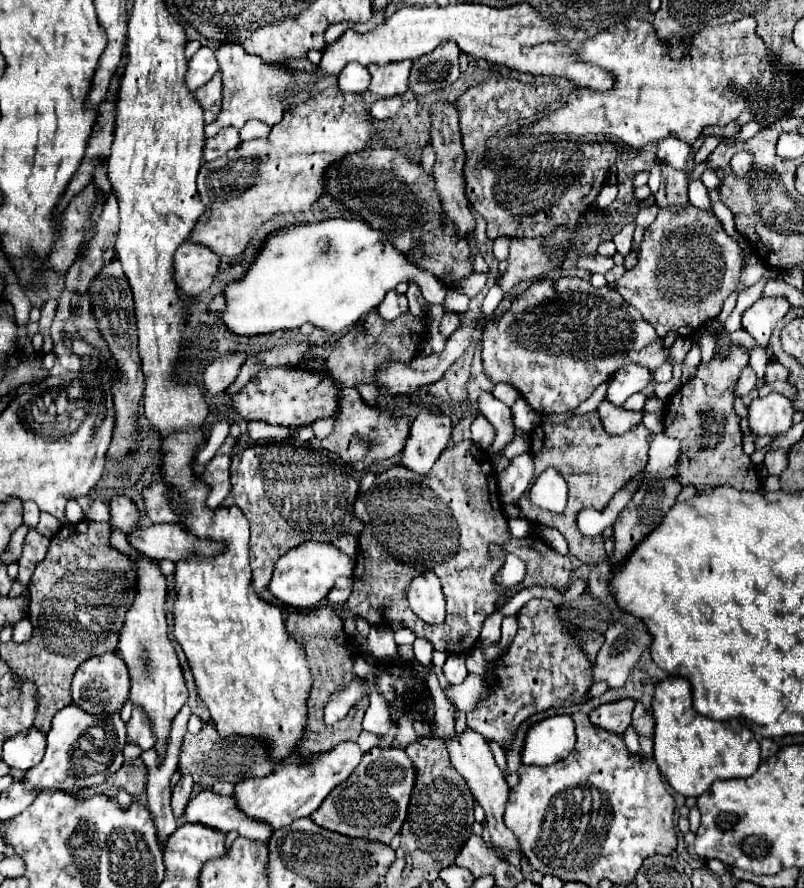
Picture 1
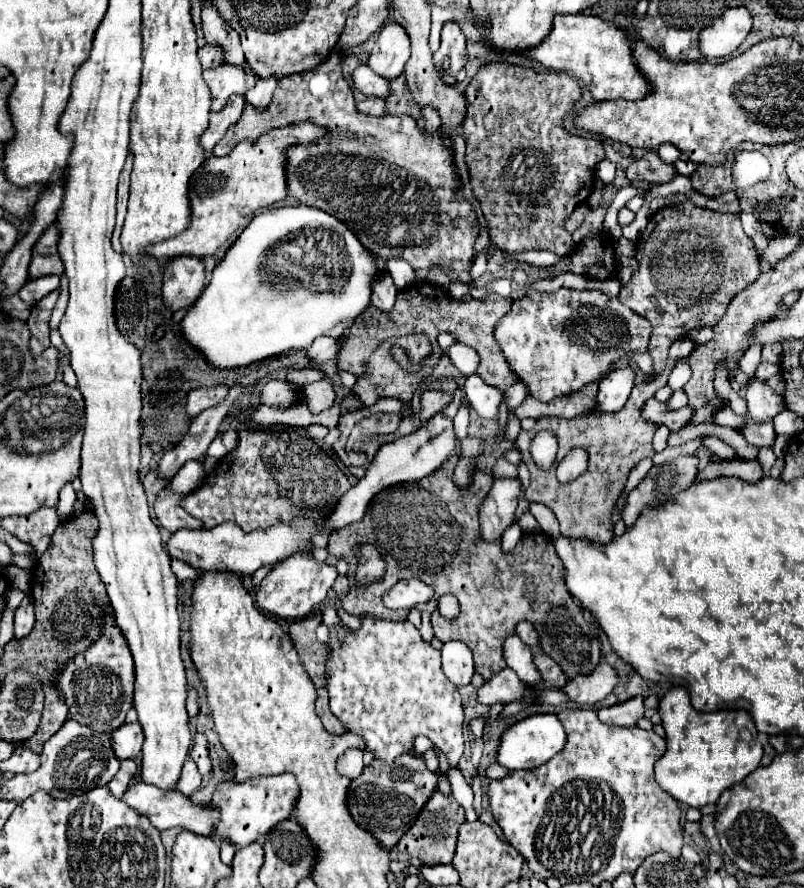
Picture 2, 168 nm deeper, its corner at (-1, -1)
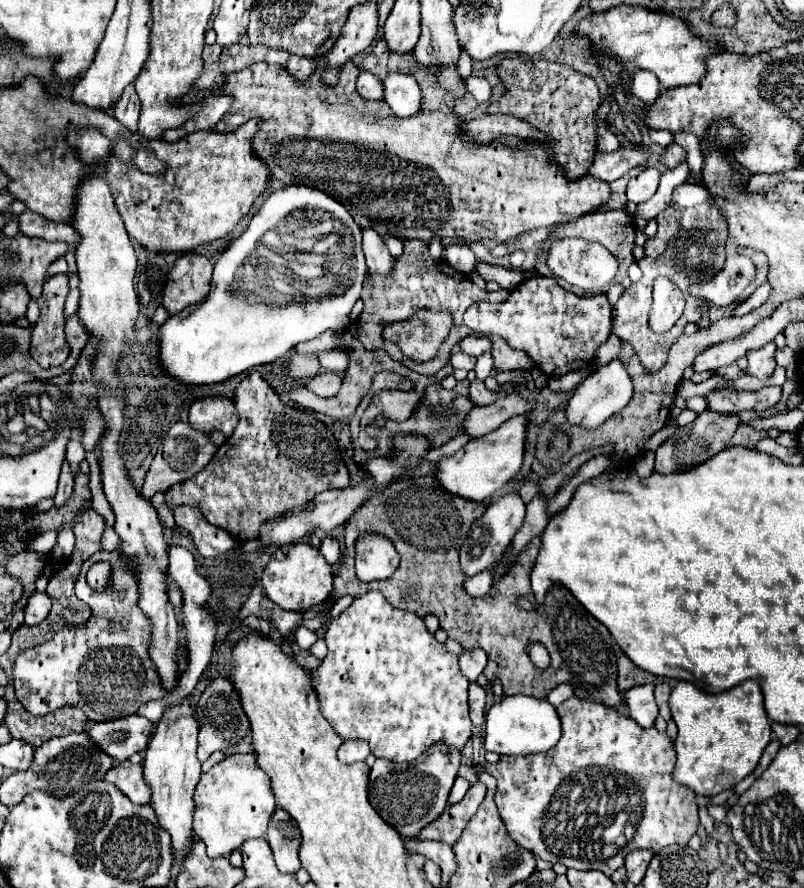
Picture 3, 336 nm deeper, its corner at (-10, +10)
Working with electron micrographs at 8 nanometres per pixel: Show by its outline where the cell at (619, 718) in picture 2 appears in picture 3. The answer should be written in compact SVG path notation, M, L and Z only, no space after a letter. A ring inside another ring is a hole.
M654 684L634 686L632 690L624 692L624 704L628 716L636 720L640 726L650 728L658 716L658 706L654 700Z

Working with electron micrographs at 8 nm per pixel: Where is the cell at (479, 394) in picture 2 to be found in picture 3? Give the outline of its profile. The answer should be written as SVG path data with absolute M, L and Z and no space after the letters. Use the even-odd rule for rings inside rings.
M482 354L478 358L478 364L476 364L474 370L476 370L476 378L478 380L486 380L490 376L490 372L492 372L492 356L490 354Z

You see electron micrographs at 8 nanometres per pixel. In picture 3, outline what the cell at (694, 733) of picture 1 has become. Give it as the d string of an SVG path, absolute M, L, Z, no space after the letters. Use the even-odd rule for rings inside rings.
M746 680L722 694L704 694L692 682L678 682L670 694L670 710L678 726L674 740L678 760L672 778L688 786L694 794L714 796L722 792L722 786L716 782L722 772L730 774L734 782L752 774L770 742L762 692L754 680Z

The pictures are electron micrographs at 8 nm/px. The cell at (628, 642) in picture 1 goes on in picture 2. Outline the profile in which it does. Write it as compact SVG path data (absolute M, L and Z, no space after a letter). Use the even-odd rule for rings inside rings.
M603 661L603 665L599 665L599 669L591 673L591 677L575 677L575 681L569 681L561 691L567 695L571 703L593 705L603 701L611 693L613 685L615 685L615 669L611 669L611 665Z

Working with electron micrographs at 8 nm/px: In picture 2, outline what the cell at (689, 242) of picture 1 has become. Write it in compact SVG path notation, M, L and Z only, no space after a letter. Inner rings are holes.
M689 201L653 213L637 243L635 259L639 261L639 273L621 289L619 301L653 325L653 335L649 339L653 377L665 369L667 351L677 337L689 333L697 325L717 325L725 315L727 303L761 273L757 249L745 235L739 217L701 209ZM651 297L657 297L665 315L657 315Z

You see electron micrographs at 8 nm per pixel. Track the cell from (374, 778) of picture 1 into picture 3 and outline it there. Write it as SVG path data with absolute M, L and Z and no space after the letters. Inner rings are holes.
M432 744L424 754L414 762L388 762L376 760L370 770L368 798L372 808L402 836L414 838L426 824L438 818L448 806L448 794L454 784L460 766L460 750L448 744Z

